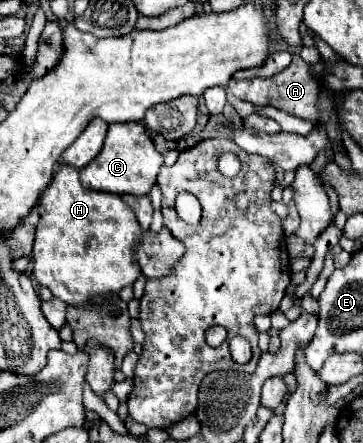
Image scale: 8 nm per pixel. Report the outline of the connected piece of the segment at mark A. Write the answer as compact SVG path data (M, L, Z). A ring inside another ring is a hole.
M294 54L292 56L292 64L280 72L278 76L272 78L250 78L250 80L236 80L232 78L232 82L228 82L228 90L232 92L232 96L252 102L256 106L274 106L282 112L288 112L292 116L304 118L304 120L312 120L316 122L318 118L318 110L316 110L316 102L318 102L318 92L320 92L320 82L314 80L308 74L308 64Z

